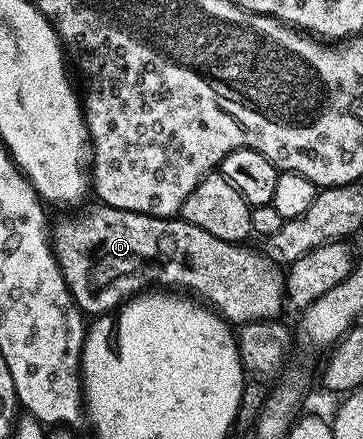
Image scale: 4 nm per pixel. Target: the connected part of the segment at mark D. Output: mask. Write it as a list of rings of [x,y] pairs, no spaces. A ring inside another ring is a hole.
[[[101,202],[95,203],[95,208],[90,208],[87,212],[82,212],[79,216],[66,216],[63,218],[62,221],[59,222],[58,225],[53,225],[52,228],[52,243],[54,245],[54,257],[58,260],[58,265],[60,266],[60,270],[64,274],[64,282],[66,283],[66,288],[72,294],[72,298],[74,299],[74,305],[83,312],[87,317],[90,318],[102,318],[105,317],[107,314],[113,313],[115,310],[122,307],[123,303],[127,300],[133,300],[135,296],[153,289],[157,286],[159,289],[162,290],[181,290],[183,293],[186,294],[193,294],[201,303],[209,306],[213,311],[217,312],[219,316],[222,317],[223,320],[229,322],[231,325],[234,326],[241,326],[243,324],[251,324],[252,322],[256,322],[257,320],[273,320],[275,318],[281,317],[282,315],[282,308],[285,307],[285,273],[283,269],[279,267],[279,265],[273,262],[267,262],[265,259],[264,261],[261,260],[260,257],[257,256],[256,253],[253,252],[252,249],[246,248],[250,246],[243,246],[242,244],[233,244],[232,242],[224,242],[220,238],[216,238],[216,234],[208,234],[208,230],[200,230],[200,226],[192,226],[192,222],[188,222],[187,220],[181,218],[171,218],[169,216],[149,216],[148,214],[140,214],[139,212],[133,212],[132,210],[120,210],[119,208],[113,208],[112,206],[108,206],[107,204],[103,204]]]

